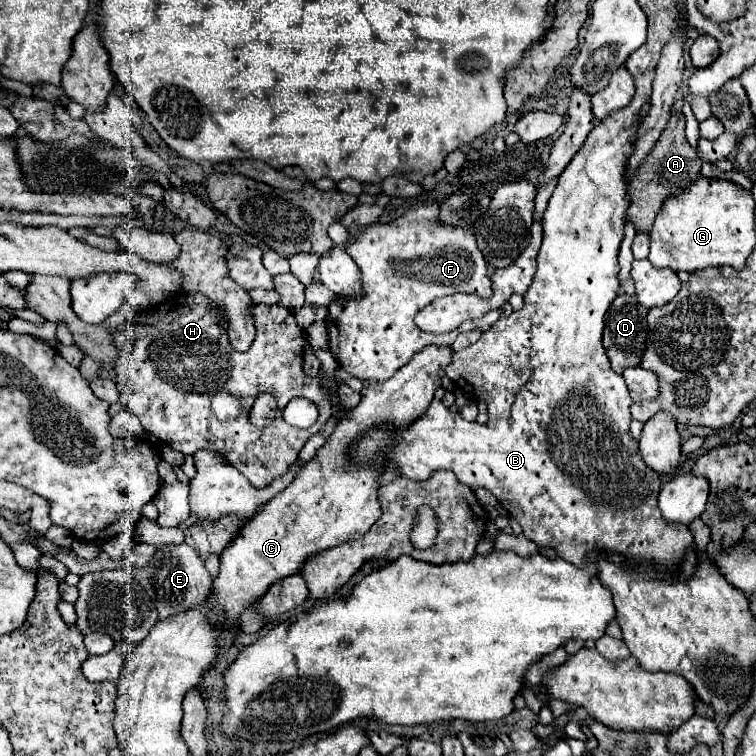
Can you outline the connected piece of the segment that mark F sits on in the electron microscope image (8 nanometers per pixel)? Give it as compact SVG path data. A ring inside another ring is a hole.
M419 206L403 214L401 218L385 224L371 224L363 234L357 236L355 242L347 246L347 254L355 260L359 270L363 272L363 298L361 300L345 300L337 298L329 306L327 328L329 328L329 350L333 358L345 368L351 376L369 382L383 382L395 374L401 366L405 366L413 354L433 344L433 334L419 334L413 318L415 314L445 294L477 294L479 298L489 298L493 294L491 280L487 276L487 264L483 254L477 248L475 234L471 228L453 228L439 226L437 222L439 206Z

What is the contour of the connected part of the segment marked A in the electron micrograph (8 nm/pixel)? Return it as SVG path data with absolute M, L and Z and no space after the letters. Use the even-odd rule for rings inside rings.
M673 112L667 128L663 130L663 134L659 138L659 142L645 156L645 160L639 164L635 176L631 176L631 180L629 180L631 206L627 210L627 218L635 224L637 230L649 232L657 212L663 206L663 200L667 196L677 194L679 190L687 188L693 180L699 178L699 172L701 172L701 158L697 156L695 148L691 148L685 140L685 114Z

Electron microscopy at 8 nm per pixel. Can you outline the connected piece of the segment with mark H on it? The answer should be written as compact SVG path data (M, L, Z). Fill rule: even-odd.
M179 292L173 298L155 306L155 310L139 312L135 310L135 318L131 326L135 330L135 342L123 348L123 356L117 360L119 382L117 388L121 390L121 402L141 420L147 434L157 436L167 446L183 452L195 454L201 448L215 450L223 454L253 486L269 486L277 476L285 474L287 466L295 462L303 444L319 432L319 428L331 416L331 402L327 388L317 382L309 382L311 377L305 376L303 371L303 344L307 342L305 332L297 326L295 316L291 310L273 304L253 304L253 322L255 322L255 340L247 352L237 352L225 344L225 322L215 302L203 298L203 294L187 294ZM269 392L275 394L279 404L277 418L267 428L255 428L249 422L249 410L257 398L257 394ZM293 398L307 398L309 402L317 404L319 418L311 428L293 428L283 420L283 408Z

